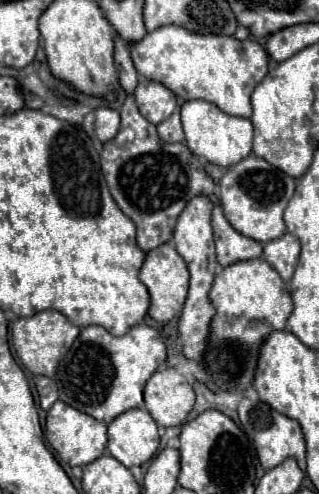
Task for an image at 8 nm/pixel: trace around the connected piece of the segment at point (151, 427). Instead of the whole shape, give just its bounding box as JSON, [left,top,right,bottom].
[107,408,159,468]

